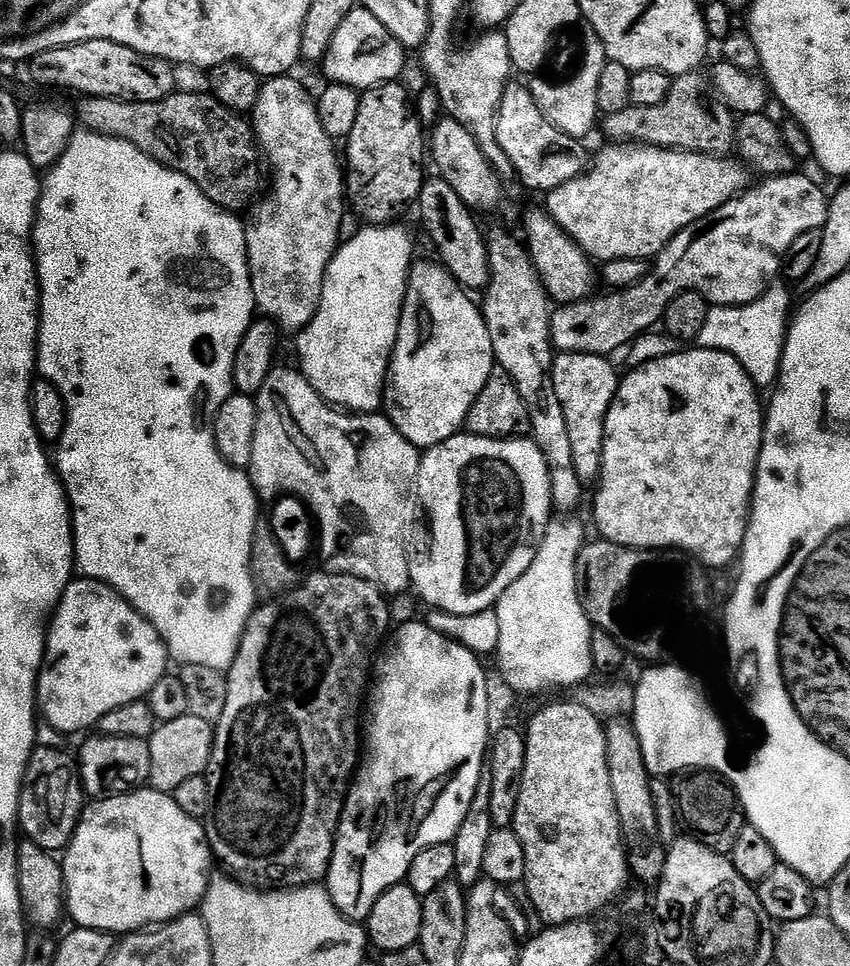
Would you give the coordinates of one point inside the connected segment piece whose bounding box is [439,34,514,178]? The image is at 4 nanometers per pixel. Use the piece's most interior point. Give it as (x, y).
(473, 98)

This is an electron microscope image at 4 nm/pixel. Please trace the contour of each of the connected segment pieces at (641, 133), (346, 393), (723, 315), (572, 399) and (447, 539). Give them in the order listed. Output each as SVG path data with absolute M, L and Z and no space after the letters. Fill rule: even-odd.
M695 71L675 77L668 96L656 108L629 106L618 114L604 116L602 128L604 124L605 134L612 139L609 141L613 145L635 142L648 146L663 143L665 147L677 151L700 152L704 156L723 157L731 153L736 134L734 113L714 91L709 77L700 75L699 71Z
M364 226L357 236L352 236L343 241L340 247L336 249L334 258L330 262L330 266L326 270L326 278L322 286L322 298L320 305L316 311L316 317L312 319L303 332L299 333L300 340L300 364L299 371L310 382L310 386L314 386L316 393L327 400L333 406L339 406L341 409L347 410L352 414L372 414L381 407L384 399L384 390L386 387L386 377L390 371L392 362L392 352L396 349L396 339L398 338L398 330L400 329L400 312L404 309L404 296L408 293L408 273L413 267L412 264L412 236L408 232L403 232L400 226Z
M784 282L773 283L757 300L751 304L740 304L737 308L709 307L708 317L698 337L699 347L713 348L738 358L757 389L771 389L780 374L780 357L784 355L786 329L790 324L788 307L792 304L792 296L787 287L789 285Z
M560 352L552 361L552 381L558 402L562 402L562 414L570 434L570 450L574 454L574 470L581 482L600 479L600 463L604 457L604 423L621 382L612 362L607 356L581 352Z
M457 434L451 436L446 442L427 449L420 458L420 490L424 492L424 500L432 508L432 516L436 518L436 556L432 564L425 572L419 572L418 578L411 584L411 587L418 593L419 599L432 604L433 609L441 612L448 612L450 615L474 615L476 612L491 609L506 594L506 590L534 562L536 551L540 548L542 538L548 533L548 525L554 516L552 507L552 483L548 473L548 463L542 454L542 450L531 438L517 438L515 440L487 440L481 436L471 434ZM456 480L464 480L464 493L460 496L460 504L456 504Z

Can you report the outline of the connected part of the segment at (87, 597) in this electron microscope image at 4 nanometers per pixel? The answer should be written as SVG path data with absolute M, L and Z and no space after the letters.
M73 579L48 625L44 664L36 680L39 711L56 732L95 729L110 710L144 700L169 671L168 664L168 647L154 626L109 584Z

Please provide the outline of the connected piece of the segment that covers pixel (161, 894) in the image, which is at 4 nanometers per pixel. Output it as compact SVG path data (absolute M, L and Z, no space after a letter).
M141 786L133 791L125 792L123 796L106 796L89 803L80 814L80 825L72 836L72 841L62 856L62 867L64 870L64 890L66 893L66 912L72 915L72 924L81 928L93 928L99 932L109 934L136 934L149 926L164 926L169 922L176 922L179 916L187 914L191 908L201 907L204 895L208 893L208 881L213 875L214 857L212 847L208 845L208 833L205 825L200 824L176 801L175 795L166 792L157 792L151 786Z

